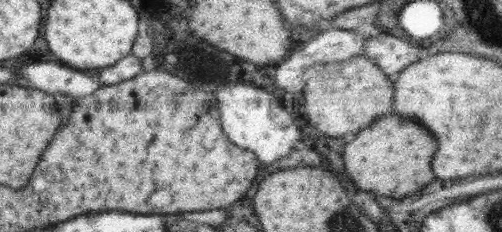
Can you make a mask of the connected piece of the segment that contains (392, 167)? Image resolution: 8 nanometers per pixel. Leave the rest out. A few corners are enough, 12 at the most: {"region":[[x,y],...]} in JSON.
{"region":[[385,116],[345,146],[361,190],[405,198],[435,180],[437,140]]}

